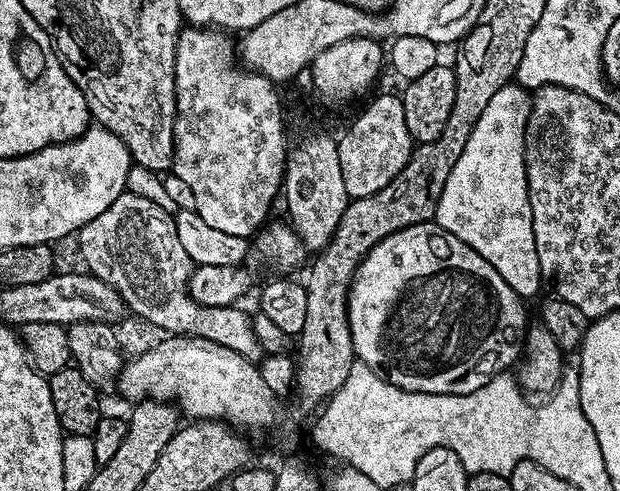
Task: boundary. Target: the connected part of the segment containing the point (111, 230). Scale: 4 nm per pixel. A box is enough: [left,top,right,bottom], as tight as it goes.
[76,191,263,362]

